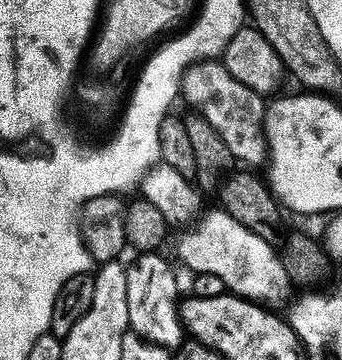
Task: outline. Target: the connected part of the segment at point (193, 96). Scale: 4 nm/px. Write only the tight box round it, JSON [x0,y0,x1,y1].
[181,62,264,163]

